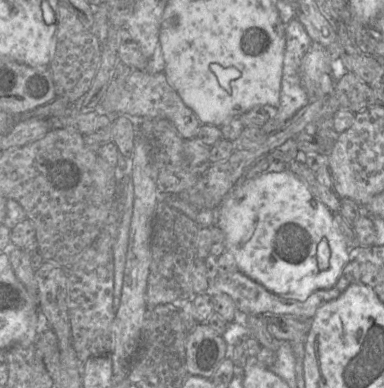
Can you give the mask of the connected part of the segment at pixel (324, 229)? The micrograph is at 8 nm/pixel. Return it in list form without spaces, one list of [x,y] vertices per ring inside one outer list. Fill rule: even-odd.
[[[288,169],[240,181],[218,207],[216,225],[225,236],[226,251],[233,255],[238,270],[267,291],[283,298],[303,301],[318,290],[333,288],[349,260],[350,249],[335,225],[334,213],[313,195],[300,177]],[[323,238],[328,241],[331,250],[328,264],[318,264],[317,247]]]

